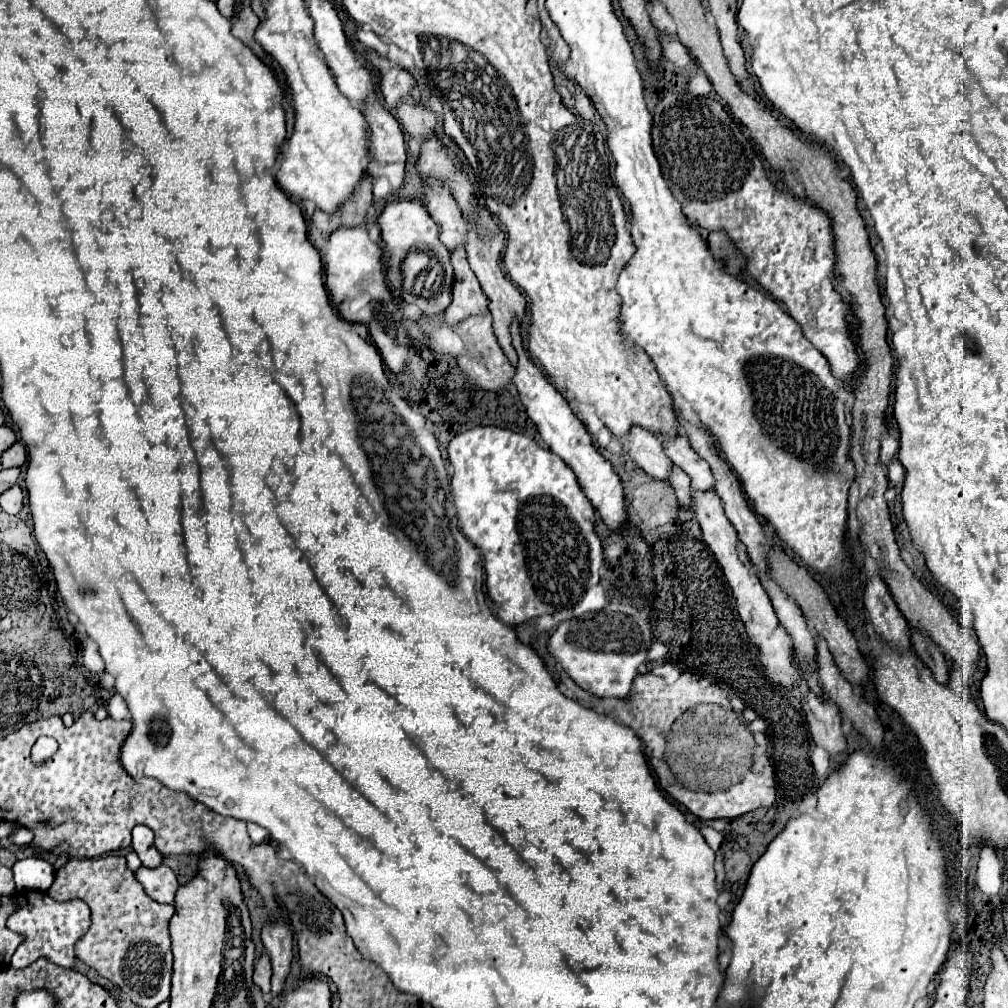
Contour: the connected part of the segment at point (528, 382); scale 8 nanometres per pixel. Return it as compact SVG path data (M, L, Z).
M512 321L510 325L510 335L512 335L512 345L518 353L518 365L512 377L512 385L516 385L518 389L518 397L528 413L528 417L534 421L536 431L540 435L540 439L566 463L570 465L570 469L576 473L580 487L584 489L586 497L596 505L596 509L600 511L604 523L608 525L608 529L612 531L620 531L628 519L626 515L626 503L624 503L624 493L622 493L622 483L620 477L614 473L612 465L594 449L592 439L588 435L588 431L584 429L584 425L578 421L578 417L572 413L572 409L568 407L566 399L556 391L556 387L544 377L544 373L534 365L534 361L528 357L522 339L520 339L520 331L518 331L518 321Z

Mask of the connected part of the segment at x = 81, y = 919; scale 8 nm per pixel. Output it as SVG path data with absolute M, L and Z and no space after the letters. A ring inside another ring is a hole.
M16 891L14 897L20 903L20 909L8 917L6 925L10 931L22 933L26 941L16 949L12 957L12 967L28 967L32 961L38 961L40 957L54 961L62 967L72 967L76 959L74 941L78 941L78 937L82 937L82 933L86 933L86 929L90 927L88 905L78 899L58 903L42 891Z

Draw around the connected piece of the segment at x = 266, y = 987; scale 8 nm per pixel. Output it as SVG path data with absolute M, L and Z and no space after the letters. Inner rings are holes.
M266 953L254 965L254 983L262 989L262 993L270 993L270 959Z

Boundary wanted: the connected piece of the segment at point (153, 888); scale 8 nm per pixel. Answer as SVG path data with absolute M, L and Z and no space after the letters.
M160 865L154 869L140 867L138 871L134 871L134 877L144 887L144 891L158 903L172 903L180 887L174 871L166 865Z

